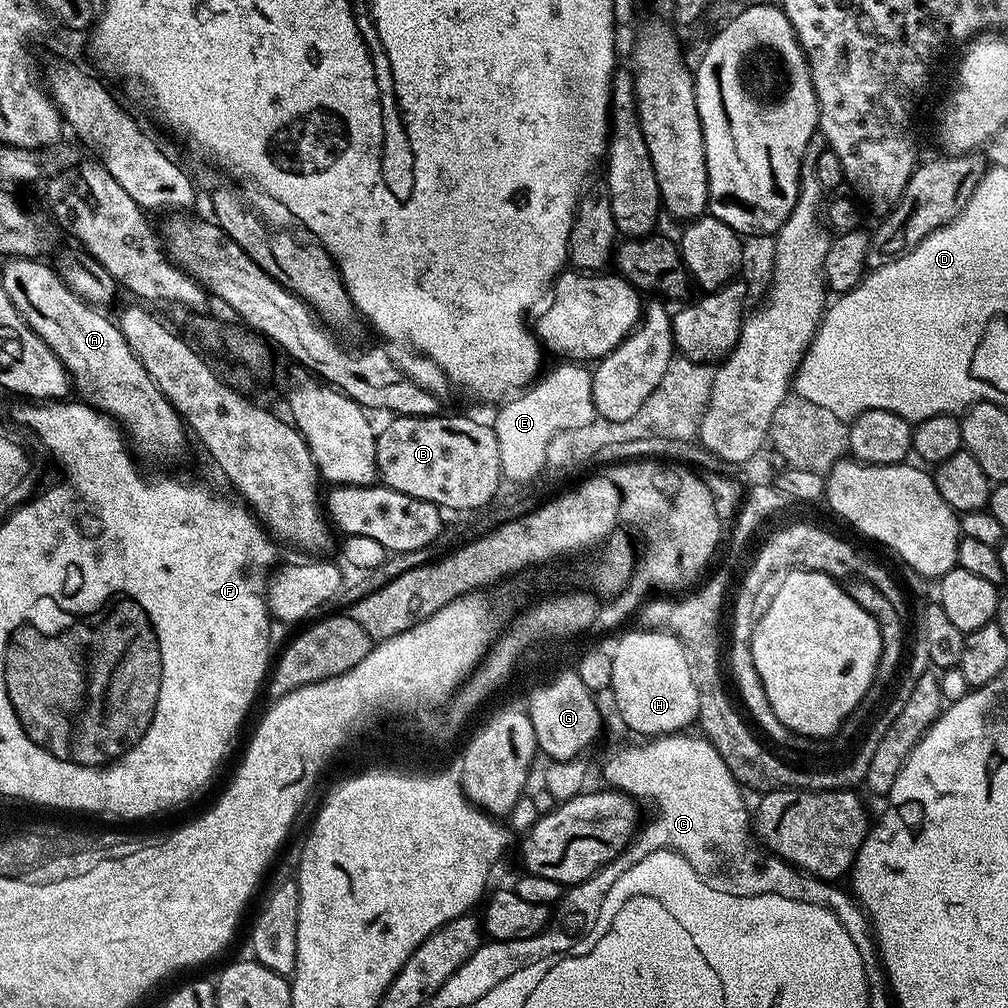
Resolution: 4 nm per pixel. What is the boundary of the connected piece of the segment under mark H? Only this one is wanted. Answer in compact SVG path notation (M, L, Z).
M635 630L636 632L621 631L620 637L616 640L616 645L610 651L610 659L612 661L612 686L610 696L616 699L616 708L620 711L620 716L624 719L624 724L632 732L637 732L637 737L651 738L653 736L670 736L673 734L683 733L685 730L697 723L700 711L698 710L698 690L694 686L694 678L690 678L690 670L688 669L688 659L684 653L684 648L680 644L680 640L676 636L671 636L669 632L661 632L659 630Z

